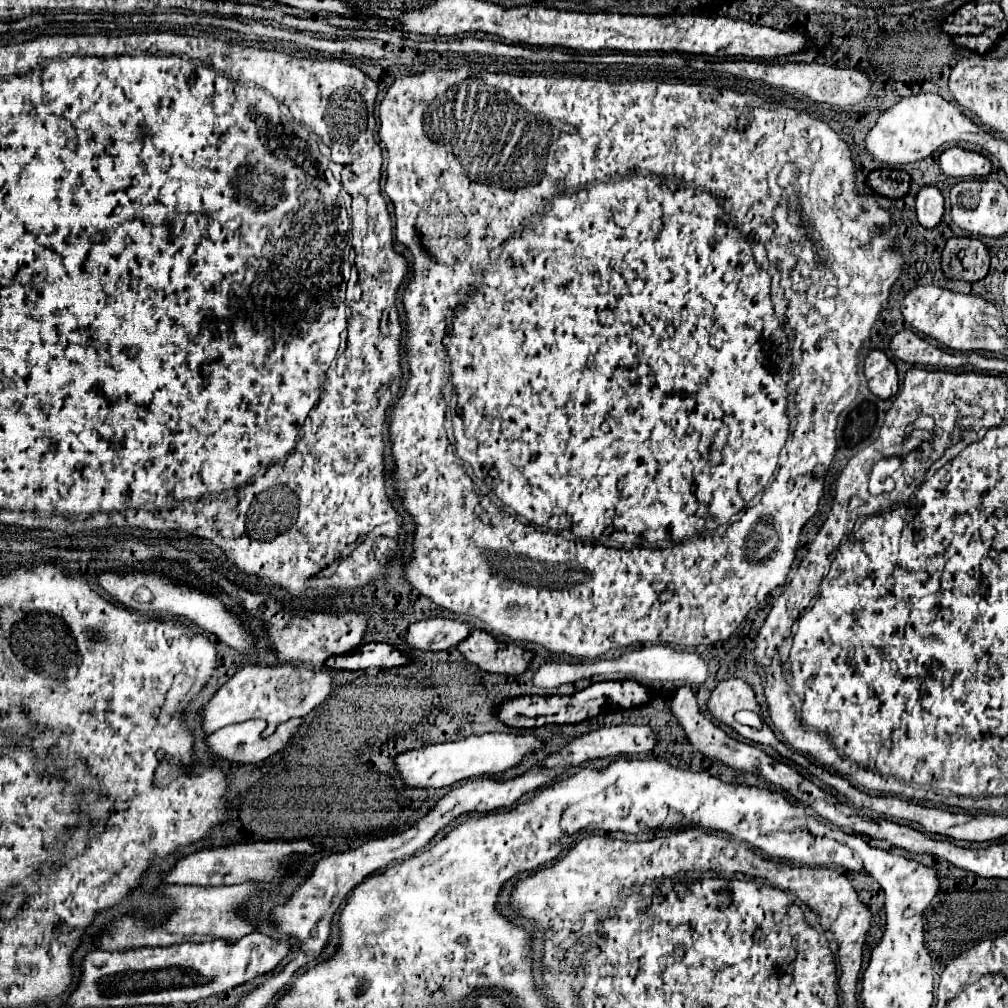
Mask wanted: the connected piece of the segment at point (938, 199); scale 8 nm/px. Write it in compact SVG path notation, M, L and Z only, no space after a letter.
M922 187L916 195L918 223L926 229L934 229L944 217L944 197L936 187Z

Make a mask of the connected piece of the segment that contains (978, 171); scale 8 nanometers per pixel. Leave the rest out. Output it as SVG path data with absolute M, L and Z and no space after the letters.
M950 147L940 155L940 169L948 177L986 177L992 171L992 163L976 151Z

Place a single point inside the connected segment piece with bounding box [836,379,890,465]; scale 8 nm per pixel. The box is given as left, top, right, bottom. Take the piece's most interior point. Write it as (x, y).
(859, 425)

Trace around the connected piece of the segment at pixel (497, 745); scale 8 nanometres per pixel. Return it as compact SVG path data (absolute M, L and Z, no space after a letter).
M484 733L484 735L470 735L462 741L454 743L440 743L440 745L428 745L424 749L414 749L406 751L396 757L396 767L402 773L402 779L406 785L412 787L450 787L452 783L460 783L466 779L474 777L484 777L484 775L502 775L504 771L518 767L528 753L536 753L544 747L544 741L534 737L534 735L508 735L508 733Z

